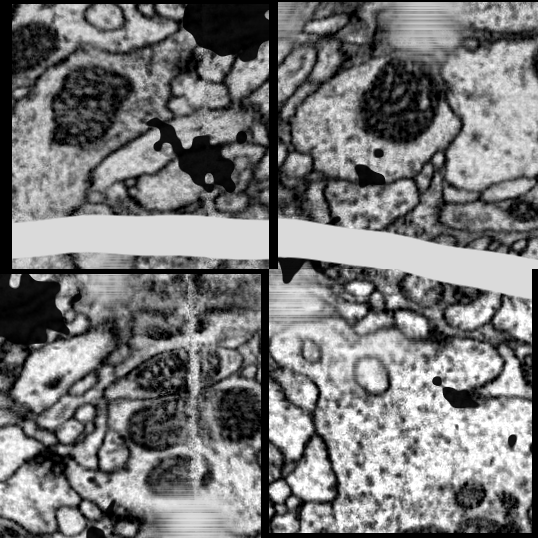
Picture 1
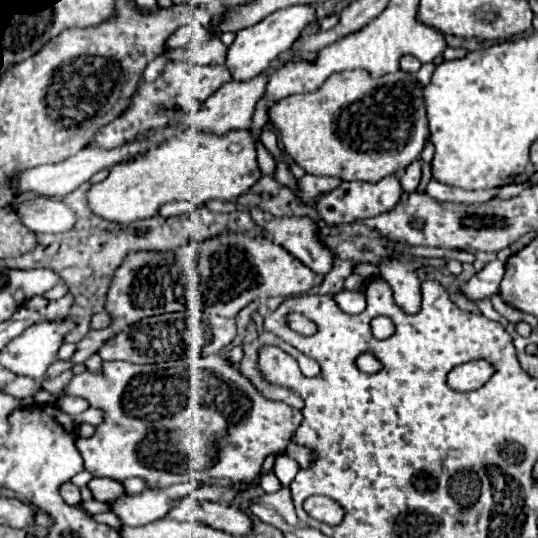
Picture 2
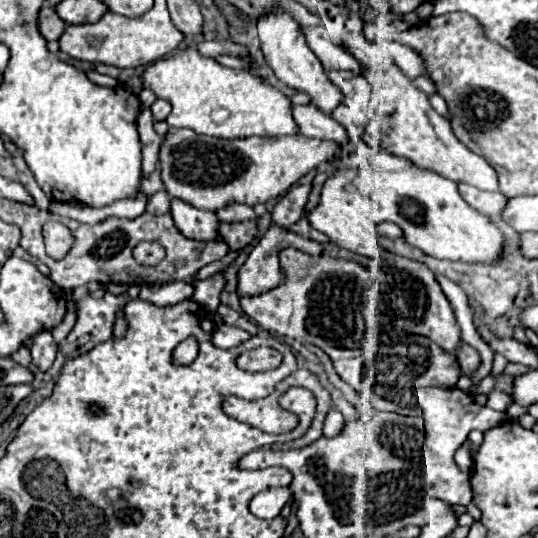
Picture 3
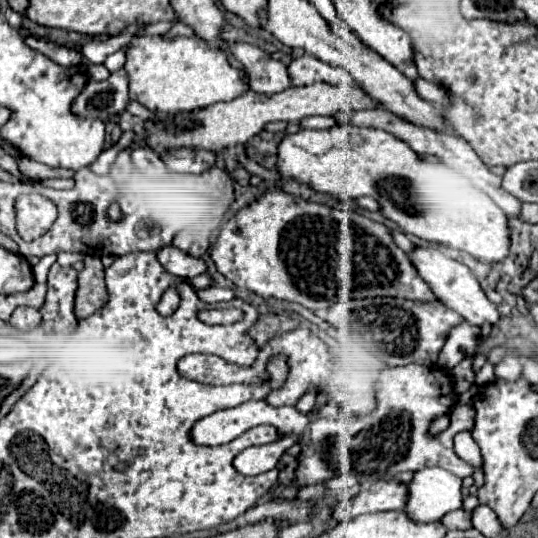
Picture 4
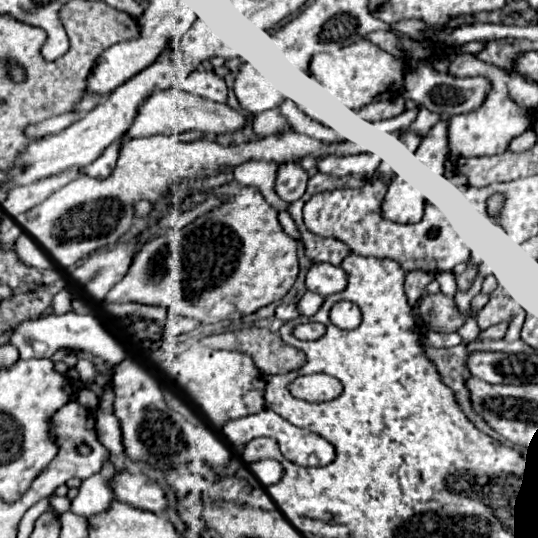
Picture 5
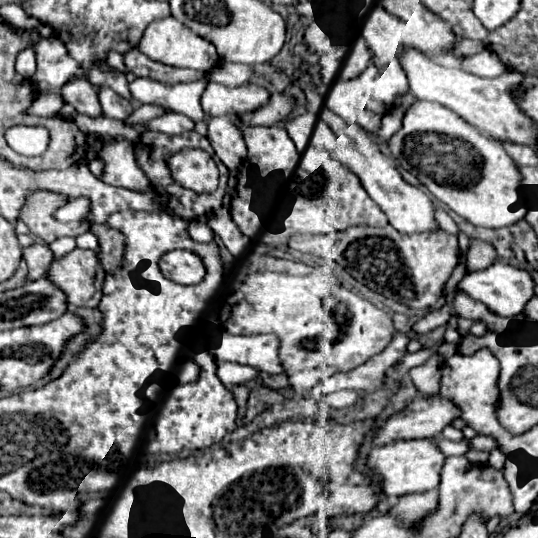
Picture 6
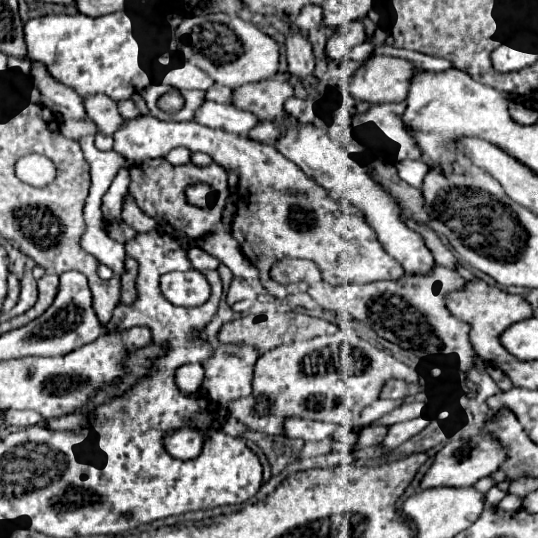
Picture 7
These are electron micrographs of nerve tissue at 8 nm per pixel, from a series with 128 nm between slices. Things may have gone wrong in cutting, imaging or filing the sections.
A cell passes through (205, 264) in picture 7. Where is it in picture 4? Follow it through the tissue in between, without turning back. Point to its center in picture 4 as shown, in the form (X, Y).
(177, 263)

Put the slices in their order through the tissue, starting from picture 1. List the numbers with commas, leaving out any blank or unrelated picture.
1, 2, 3, 4, 5, 6, 7

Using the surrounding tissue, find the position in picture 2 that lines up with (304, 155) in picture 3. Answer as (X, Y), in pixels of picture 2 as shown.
(270, 112)

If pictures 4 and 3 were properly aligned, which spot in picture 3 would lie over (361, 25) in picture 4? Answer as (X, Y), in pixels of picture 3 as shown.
(397, 47)

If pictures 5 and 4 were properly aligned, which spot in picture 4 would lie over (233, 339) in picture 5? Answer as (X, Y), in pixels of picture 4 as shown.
(285, 323)

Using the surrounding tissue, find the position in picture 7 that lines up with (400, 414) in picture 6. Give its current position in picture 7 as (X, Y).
(420, 469)

